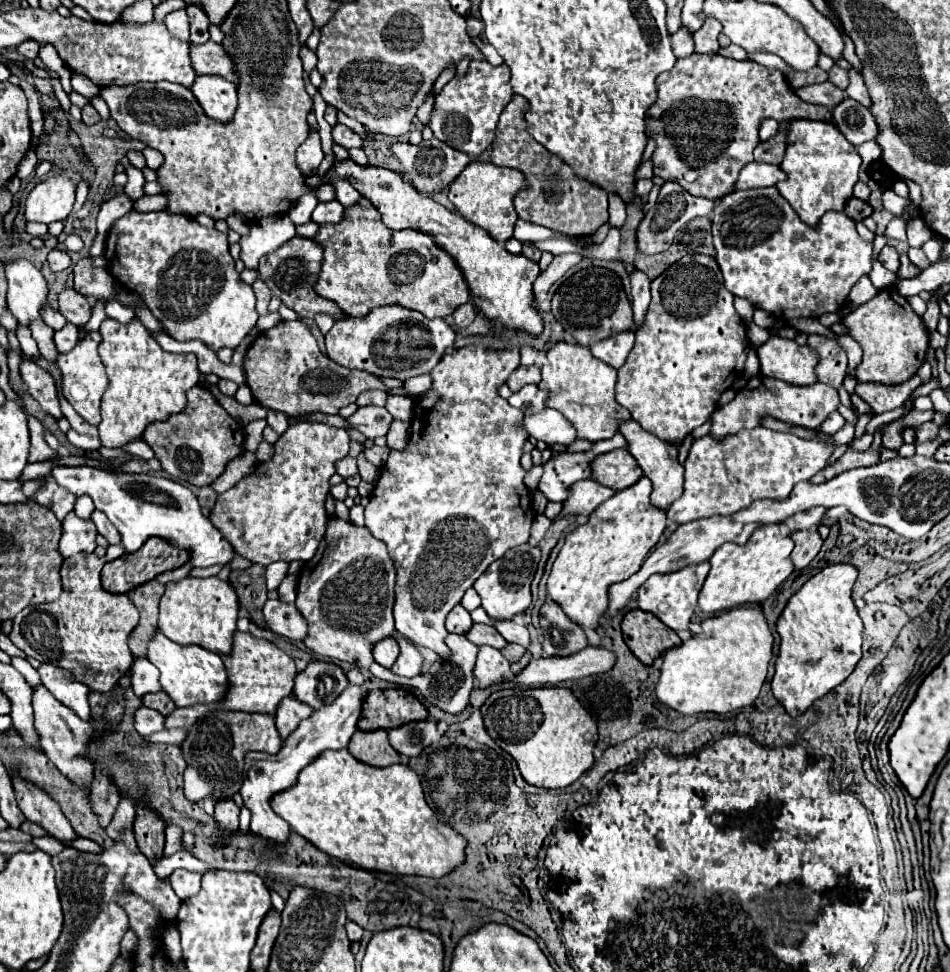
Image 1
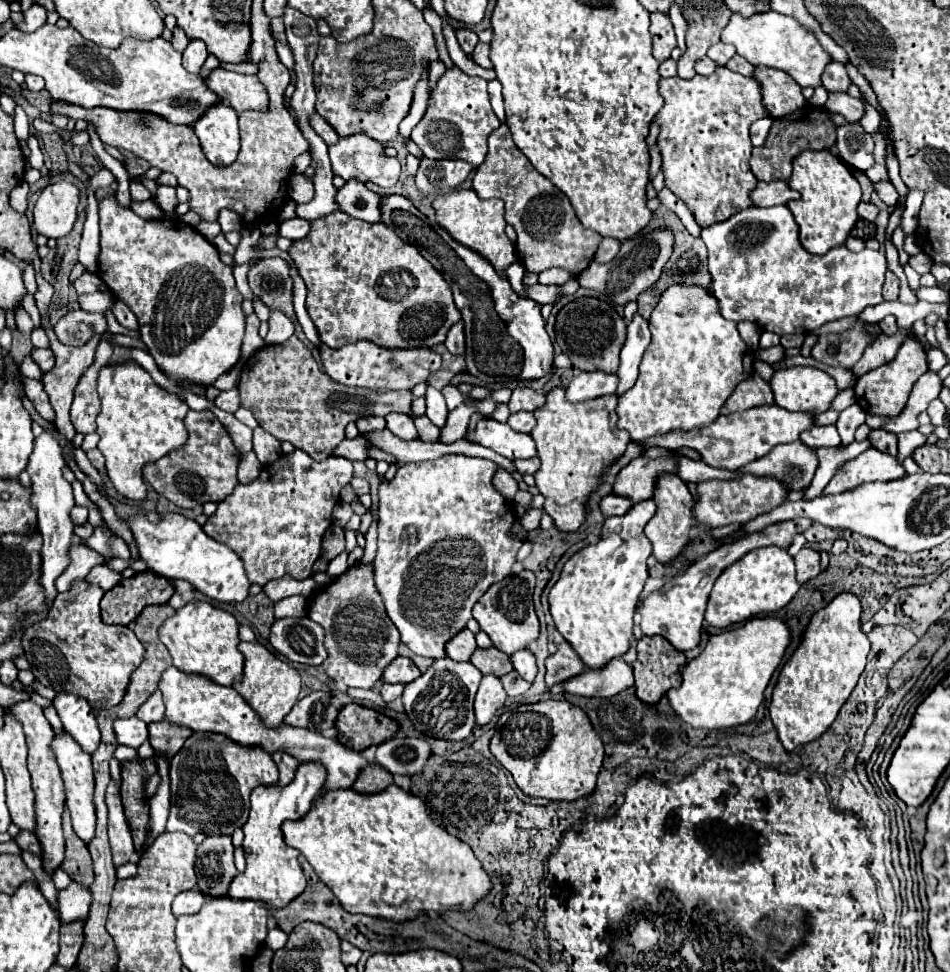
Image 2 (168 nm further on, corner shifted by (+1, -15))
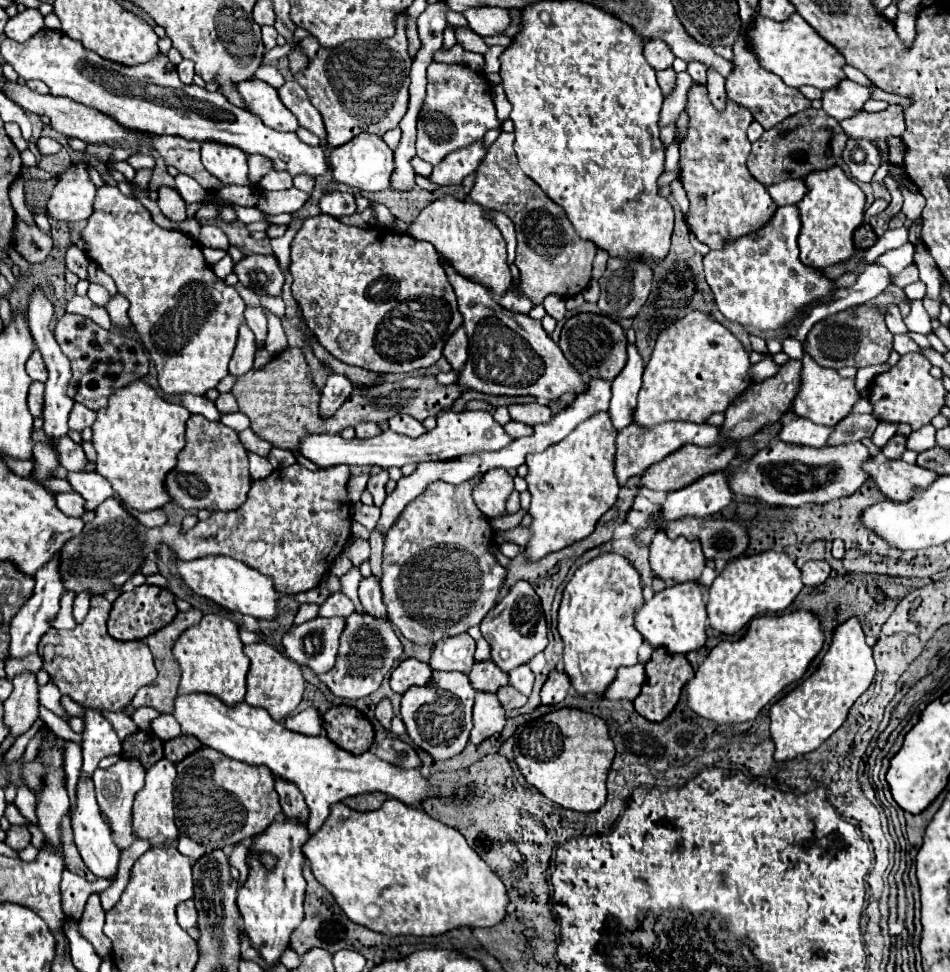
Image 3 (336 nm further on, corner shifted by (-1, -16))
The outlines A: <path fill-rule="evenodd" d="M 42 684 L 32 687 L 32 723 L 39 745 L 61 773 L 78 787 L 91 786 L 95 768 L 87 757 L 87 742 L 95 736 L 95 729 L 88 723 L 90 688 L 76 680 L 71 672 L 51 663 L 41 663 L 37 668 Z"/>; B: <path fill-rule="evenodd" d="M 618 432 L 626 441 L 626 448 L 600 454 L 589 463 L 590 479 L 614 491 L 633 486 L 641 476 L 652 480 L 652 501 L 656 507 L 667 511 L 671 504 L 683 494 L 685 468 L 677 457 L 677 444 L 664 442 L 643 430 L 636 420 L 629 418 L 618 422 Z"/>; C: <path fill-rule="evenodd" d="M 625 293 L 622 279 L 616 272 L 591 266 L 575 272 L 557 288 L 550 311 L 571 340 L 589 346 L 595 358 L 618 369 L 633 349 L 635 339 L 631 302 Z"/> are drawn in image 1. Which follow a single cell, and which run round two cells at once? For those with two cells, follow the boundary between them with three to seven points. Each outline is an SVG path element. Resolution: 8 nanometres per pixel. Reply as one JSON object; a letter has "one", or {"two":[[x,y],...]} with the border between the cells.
{"A":{"two":[[42,683],[57,699],[87,721]]},"B":{"two":[[626,448],[636,461],[644,474]]},"C":{"two":[[633,329],[618,331],[589,346]]}}

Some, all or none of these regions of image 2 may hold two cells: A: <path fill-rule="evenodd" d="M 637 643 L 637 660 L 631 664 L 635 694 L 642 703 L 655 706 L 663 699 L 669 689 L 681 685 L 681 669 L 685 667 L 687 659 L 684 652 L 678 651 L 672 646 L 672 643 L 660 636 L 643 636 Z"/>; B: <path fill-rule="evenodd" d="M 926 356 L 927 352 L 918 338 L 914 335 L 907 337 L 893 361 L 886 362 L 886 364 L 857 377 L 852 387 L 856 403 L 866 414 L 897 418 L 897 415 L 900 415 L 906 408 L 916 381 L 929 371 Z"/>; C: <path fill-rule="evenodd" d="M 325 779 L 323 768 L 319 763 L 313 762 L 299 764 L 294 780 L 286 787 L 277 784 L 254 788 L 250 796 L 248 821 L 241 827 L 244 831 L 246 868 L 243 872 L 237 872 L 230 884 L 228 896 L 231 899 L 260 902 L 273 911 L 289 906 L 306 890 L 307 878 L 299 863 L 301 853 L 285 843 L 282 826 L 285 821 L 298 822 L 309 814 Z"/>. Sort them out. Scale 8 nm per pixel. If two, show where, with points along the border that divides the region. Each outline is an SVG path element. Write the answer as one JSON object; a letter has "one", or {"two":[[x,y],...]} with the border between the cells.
{"A":"one","B":"one","C":"one"}

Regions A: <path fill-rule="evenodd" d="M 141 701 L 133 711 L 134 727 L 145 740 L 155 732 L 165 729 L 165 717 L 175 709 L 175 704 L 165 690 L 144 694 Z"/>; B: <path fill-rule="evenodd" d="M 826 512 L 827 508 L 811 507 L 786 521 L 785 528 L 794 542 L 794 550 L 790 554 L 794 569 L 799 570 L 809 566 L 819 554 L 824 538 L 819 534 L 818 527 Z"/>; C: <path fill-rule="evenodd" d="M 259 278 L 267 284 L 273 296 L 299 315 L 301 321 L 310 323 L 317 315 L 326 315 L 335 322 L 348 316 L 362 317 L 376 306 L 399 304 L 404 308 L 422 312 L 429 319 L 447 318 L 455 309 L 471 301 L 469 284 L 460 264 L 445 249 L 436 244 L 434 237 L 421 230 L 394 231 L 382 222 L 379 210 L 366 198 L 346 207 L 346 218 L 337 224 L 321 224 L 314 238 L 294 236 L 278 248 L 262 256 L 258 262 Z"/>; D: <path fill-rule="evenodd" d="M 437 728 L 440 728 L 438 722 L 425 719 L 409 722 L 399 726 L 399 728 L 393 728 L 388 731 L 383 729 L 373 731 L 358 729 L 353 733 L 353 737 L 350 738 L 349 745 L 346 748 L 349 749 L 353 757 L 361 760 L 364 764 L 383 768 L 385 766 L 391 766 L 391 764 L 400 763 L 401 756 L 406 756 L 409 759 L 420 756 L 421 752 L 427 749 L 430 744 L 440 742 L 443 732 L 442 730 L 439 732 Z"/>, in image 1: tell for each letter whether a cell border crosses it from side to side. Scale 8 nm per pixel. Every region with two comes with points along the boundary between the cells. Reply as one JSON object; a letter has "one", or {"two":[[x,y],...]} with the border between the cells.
{"A":{"two":[[141,705],[153,707],[164,717]]},"B":{"two":[[817,529],[808,527],[789,532]]},"C":{"two":[[314,238],[323,248],[322,263],[314,289],[324,298],[332,299],[347,316]]},"D":{"two":[[388,731],[388,741],[401,755]]}}

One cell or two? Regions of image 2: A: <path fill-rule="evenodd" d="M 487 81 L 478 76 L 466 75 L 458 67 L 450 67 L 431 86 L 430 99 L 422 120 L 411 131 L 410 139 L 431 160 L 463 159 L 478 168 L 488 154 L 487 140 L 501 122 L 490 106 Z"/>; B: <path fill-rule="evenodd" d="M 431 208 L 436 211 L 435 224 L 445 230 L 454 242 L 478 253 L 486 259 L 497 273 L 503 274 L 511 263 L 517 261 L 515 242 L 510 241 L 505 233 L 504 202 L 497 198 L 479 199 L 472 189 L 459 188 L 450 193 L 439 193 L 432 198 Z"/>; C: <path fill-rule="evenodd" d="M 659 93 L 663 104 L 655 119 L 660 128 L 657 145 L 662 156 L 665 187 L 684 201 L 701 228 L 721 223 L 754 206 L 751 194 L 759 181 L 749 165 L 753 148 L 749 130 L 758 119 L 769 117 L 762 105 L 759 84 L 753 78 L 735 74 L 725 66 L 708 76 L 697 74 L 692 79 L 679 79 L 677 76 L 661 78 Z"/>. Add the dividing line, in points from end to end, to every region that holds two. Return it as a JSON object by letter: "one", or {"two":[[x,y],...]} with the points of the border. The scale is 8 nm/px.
{"A":"one","B":"one","C":"one"}

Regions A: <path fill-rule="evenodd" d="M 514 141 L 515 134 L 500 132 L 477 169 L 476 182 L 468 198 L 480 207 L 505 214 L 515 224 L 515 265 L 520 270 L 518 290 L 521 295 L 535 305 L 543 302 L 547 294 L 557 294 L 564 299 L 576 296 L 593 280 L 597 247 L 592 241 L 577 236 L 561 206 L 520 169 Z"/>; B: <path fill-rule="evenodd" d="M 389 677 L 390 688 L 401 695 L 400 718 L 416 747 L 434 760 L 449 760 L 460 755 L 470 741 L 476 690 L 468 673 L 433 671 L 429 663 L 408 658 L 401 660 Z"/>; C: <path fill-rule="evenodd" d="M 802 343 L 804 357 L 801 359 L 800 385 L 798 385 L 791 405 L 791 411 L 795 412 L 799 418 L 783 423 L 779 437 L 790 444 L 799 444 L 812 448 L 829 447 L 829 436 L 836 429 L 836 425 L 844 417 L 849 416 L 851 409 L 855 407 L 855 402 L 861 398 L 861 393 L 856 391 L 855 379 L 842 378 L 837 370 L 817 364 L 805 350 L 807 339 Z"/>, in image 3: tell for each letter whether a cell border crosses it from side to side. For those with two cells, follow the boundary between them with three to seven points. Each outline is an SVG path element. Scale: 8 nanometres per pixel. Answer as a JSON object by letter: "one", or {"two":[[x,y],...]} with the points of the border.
{"A":"one","B":{"two":[[432,670],[428,682],[411,686],[400,694]]},"C":{"two":[[799,417],[809,419],[814,423],[835,425]]}}

